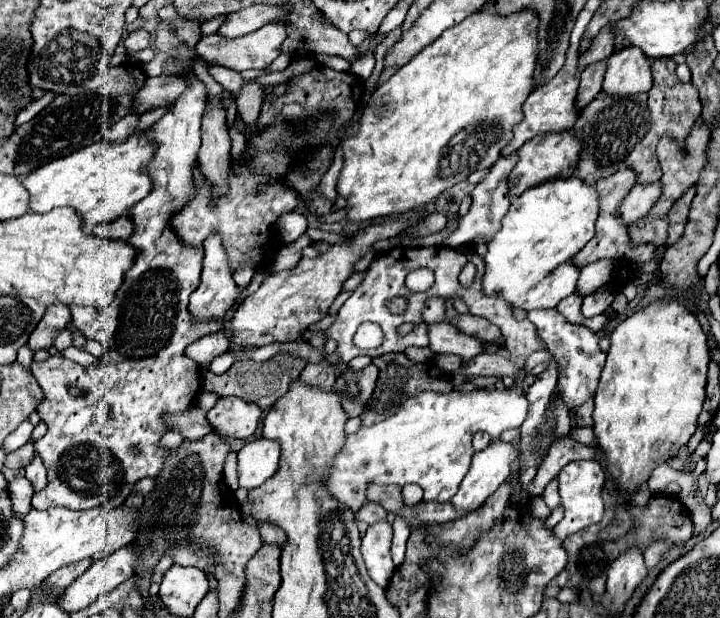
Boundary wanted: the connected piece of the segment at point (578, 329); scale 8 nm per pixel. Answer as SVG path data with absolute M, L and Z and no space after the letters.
M535 309L527 313L527 319L537 327L541 341L547 345L547 349L553 354L558 364L559 387L562 398L569 409L581 405L589 397L595 395L601 369L605 365L605 353L599 349L597 335L589 331L585 325L573 325L565 321L565 317L557 309Z

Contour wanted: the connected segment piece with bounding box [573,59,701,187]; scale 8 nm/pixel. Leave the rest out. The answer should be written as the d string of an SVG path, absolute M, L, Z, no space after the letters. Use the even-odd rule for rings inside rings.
M655 59L651 91L635 97L607 97L599 93L591 105L581 111L573 125L575 137L581 143L575 177L595 187L599 179L617 173L621 167L631 167L637 171L637 183L649 185L659 181L661 173L655 155L659 139L669 135L675 141L685 141L689 129L701 115L701 101L695 85L681 83L675 75L675 67L677 63L673 59Z

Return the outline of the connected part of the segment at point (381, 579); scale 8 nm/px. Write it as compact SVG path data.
M379 521L373 527L367 529L365 537L363 537L363 545L361 545L361 553L367 565L367 571L371 575L371 579L381 585L387 587L393 571L395 571L395 563L391 561L389 555L389 547L391 547L391 525L387 521Z

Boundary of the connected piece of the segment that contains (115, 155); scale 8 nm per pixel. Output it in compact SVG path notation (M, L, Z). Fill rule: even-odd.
M145 131L143 133L135 133L131 135L127 141L123 143L93 143L89 147L83 147L75 153L71 153L69 157L63 159L55 159L31 173L27 173L23 177L23 187L29 193L29 211L31 213L49 213L55 207L71 207L79 213L81 221L85 225L99 225L99 223L109 223L115 221L125 209L129 209L131 205L135 205L137 201L141 201L143 197L147 197L151 193L151 179L147 173L147 163L153 155L153 145L147 141Z

